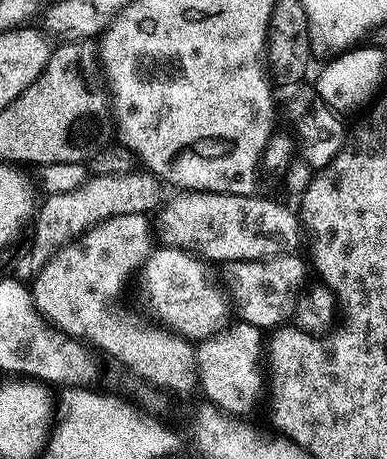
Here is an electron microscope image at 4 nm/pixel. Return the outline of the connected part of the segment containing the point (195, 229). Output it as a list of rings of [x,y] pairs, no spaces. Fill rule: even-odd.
[[[178,192],[164,202],[155,213],[155,237],[162,246],[171,249],[184,249],[206,262],[224,263],[227,261],[263,261],[267,257],[276,257],[286,251],[293,251],[297,240],[303,237],[299,217],[285,205],[272,201],[269,197],[258,195],[227,195],[226,193]]]

